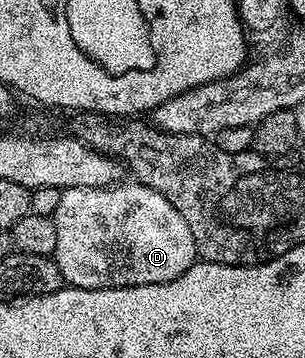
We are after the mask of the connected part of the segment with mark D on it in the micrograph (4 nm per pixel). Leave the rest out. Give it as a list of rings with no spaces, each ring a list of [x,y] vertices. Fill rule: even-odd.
[[[119,182],[117,184],[111,184],[109,188],[67,188],[62,193],[62,197],[60,198],[60,204],[56,208],[54,214],[52,215],[52,219],[54,225],[56,226],[56,250],[54,251],[52,259],[58,263],[60,266],[60,274],[62,275],[63,281],[69,286],[80,289],[104,289],[104,288],[127,288],[132,285],[154,285],[159,284],[164,281],[171,281],[173,278],[180,278],[180,274],[184,274],[191,268],[192,265],[196,263],[199,259],[198,247],[196,246],[196,242],[192,238],[192,230],[188,230],[188,222],[184,222],[184,218],[180,218],[180,210],[176,210],[172,206],[172,202],[168,202],[168,198],[164,198],[164,194],[160,194],[156,190],[152,190],[148,186],[144,186],[143,184],[137,182],[129,182],[130,184],[126,184],[127,182]]]

